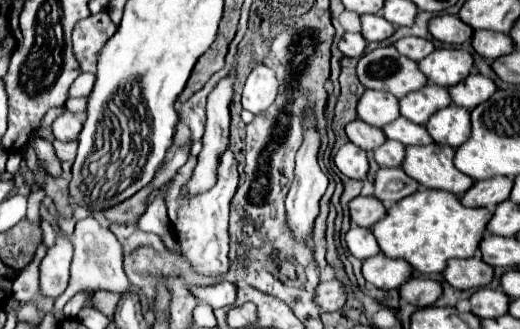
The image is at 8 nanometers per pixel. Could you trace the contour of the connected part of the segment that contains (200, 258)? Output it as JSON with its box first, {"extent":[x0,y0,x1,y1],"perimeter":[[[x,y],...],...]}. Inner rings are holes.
{"extent":[165,150,237,276],"perimeter":[[[225,150],[223,158],[219,160],[217,168],[217,182],[211,190],[199,192],[199,194],[187,194],[183,192],[183,186],[191,180],[193,168],[195,168],[197,156],[189,156],[187,164],[179,168],[179,172],[169,180],[167,192],[165,192],[165,204],[169,212],[171,226],[175,230],[175,238],[181,246],[181,254],[191,260],[191,264],[205,276],[209,274],[225,274],[229,270],[229,234],[227,234],[227,222],[229,222],[229,202],[237,190],[237,158],[233,150]]]}

